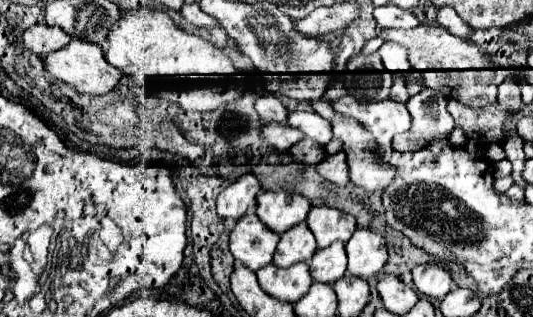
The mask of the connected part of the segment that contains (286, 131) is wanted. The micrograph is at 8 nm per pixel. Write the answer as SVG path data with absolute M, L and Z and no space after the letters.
M262 124L258 128L258 134L262 140L266 140L274 150L278 152L288 152L300 138L302 132L290 128L290 126L282 126L282 124Z

